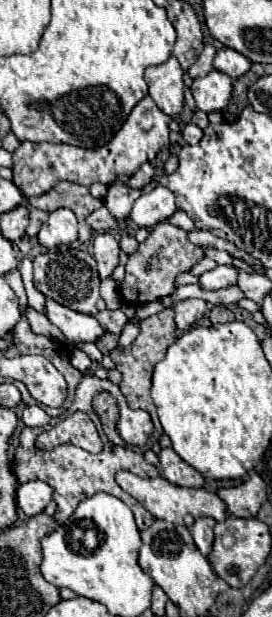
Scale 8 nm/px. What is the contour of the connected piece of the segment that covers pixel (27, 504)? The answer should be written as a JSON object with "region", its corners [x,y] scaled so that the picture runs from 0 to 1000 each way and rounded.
{"region":[[[96,781],[59,794],[59,814],[96,836],[147,833],[191,810],[191,791],[169,781]]]}

